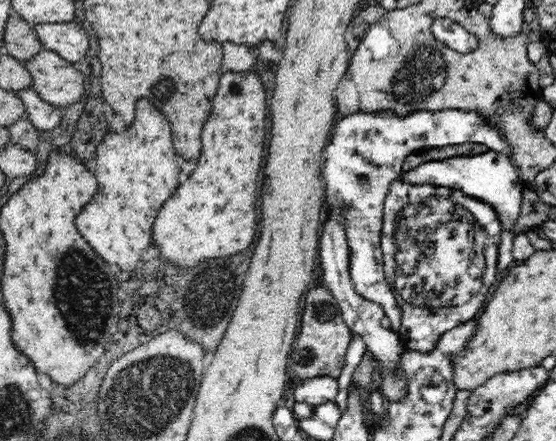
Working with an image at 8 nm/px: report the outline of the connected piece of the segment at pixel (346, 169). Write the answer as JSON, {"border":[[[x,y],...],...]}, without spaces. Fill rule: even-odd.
{"border":[[[447,109],[420,110],[404,117],[392,112],[358,112],[337,118],[328,144],[324,146],[324,164],[321,174],[326,180],[325,202],[327,212],[337,205],[343,207],[343,223],[349,243],[349,273],[355,291],[363,298],[376,302],[392,322],[392,330],[401,326],[402,312],[397,305],[387,277],[384,275],[384,257],[381,250],[384,200],[390,186],[403,172],[402,164],[410,154],[429,148],[472,142],[511,157],[511,147],[499,125],[485,119],[481,113]]]}

